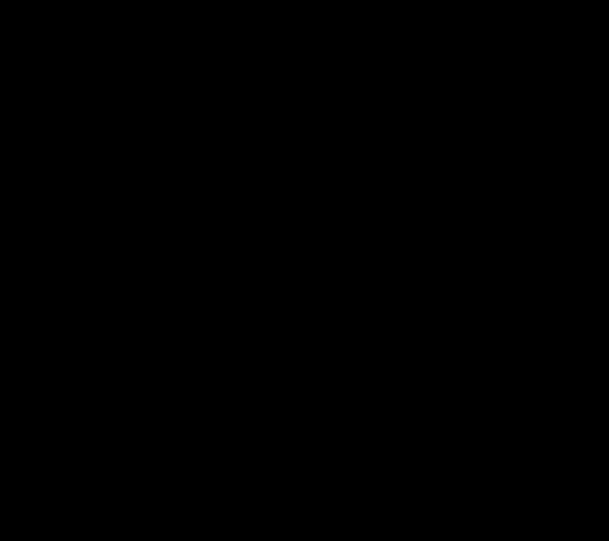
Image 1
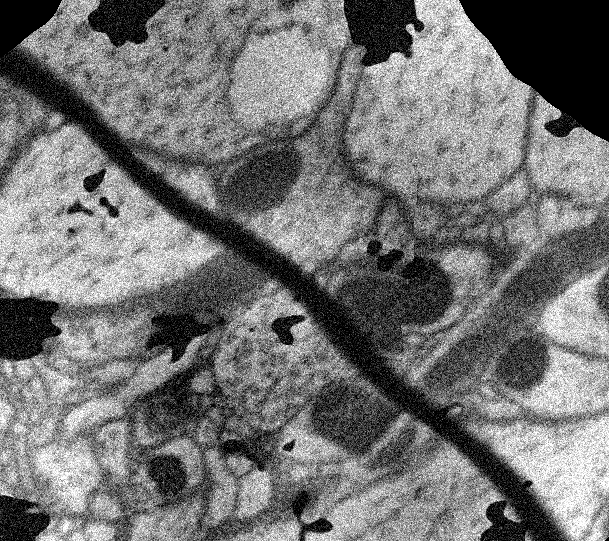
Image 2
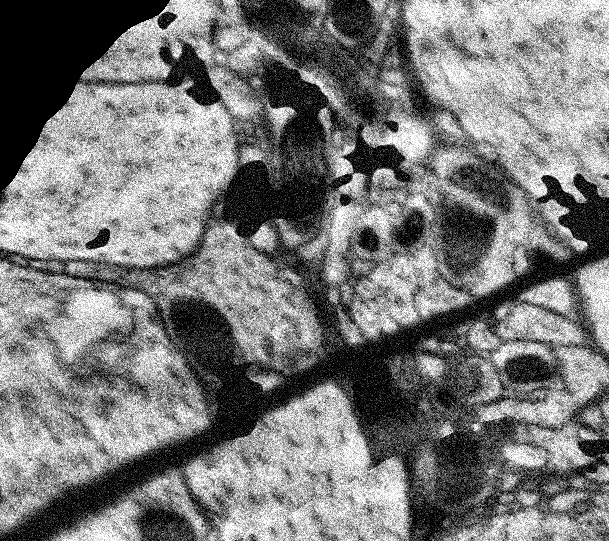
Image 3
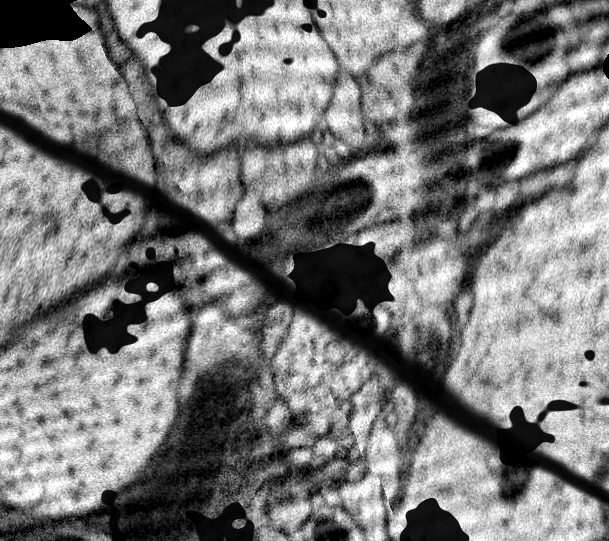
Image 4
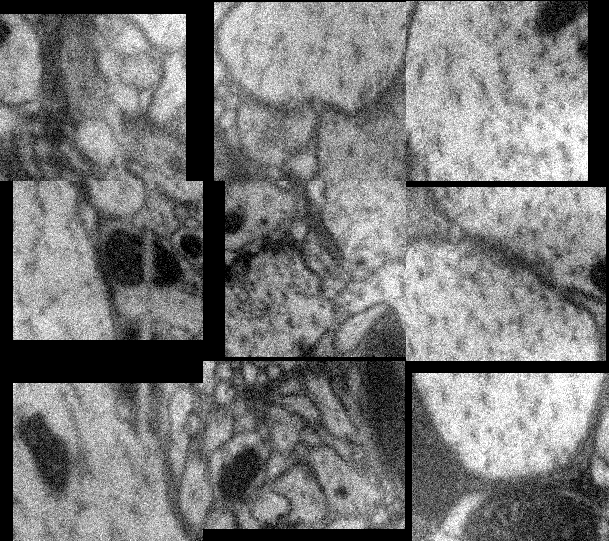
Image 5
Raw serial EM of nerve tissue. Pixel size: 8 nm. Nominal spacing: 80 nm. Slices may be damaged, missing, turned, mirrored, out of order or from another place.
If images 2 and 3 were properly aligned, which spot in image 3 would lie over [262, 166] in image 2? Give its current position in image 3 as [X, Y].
[182, 326]

